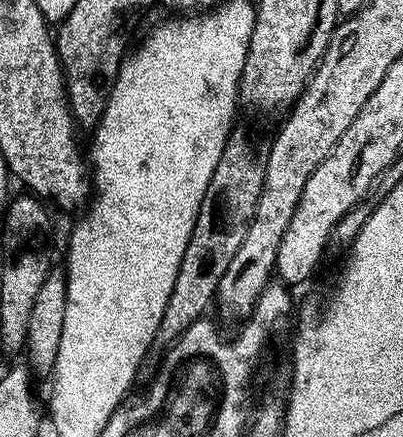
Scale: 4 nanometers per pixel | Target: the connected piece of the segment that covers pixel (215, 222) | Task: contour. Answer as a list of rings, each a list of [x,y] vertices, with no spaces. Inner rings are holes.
[[[241,127],[234,128],[225,140],[215,175],[211,175],[211,183],[207,183],[191,239],[187,239],[187,251],[183,251],[183,263],[179,263],[179,275],[175,279],[171,299],[167,299],[167,311],[163,311],[163,319],[153,340],[158,350],[168,349],[179,335],[183,335],[183,331],[187,331],[187,327],[191,327],[191,323],[206,316],[208,305],[210,308],[214,304],[219,279],[223,279],[223,271],[227,271],[231,259],[235,259],[235,251],[239,251],[243,235],[247,235],[249,220],[255,215],[264,178],[265,157],[257,154],[252,139]]]

